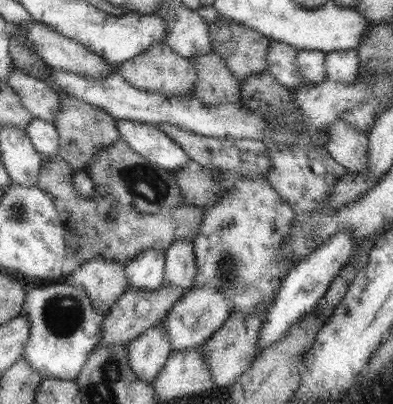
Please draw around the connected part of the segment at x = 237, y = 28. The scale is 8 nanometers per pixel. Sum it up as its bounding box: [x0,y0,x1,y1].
[208,17,270,82]

